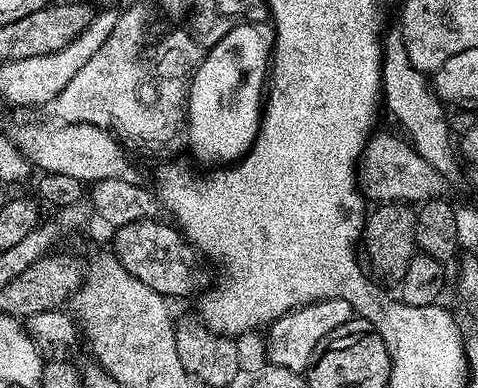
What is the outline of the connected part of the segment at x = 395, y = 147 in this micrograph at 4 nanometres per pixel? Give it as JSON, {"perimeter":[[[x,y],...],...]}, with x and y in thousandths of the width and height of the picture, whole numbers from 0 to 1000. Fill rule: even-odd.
{"perimeter":[[[780,345],[770,371],[762,376],[762,394],[749,423],[749,479],[772,515],[789,513],[789,526],[849,523],[856,528],[885,528],[902,513],[918,513],[931,500],[933,464],[916,446],[916,436],[902,430],[862,376],[851,356],[828,348]]]}

